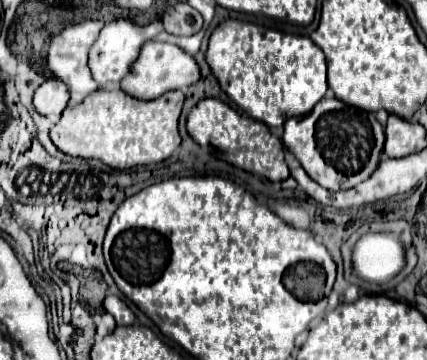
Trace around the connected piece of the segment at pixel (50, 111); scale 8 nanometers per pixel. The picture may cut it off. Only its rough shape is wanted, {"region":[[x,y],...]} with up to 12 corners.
{"region":[[48,78],[34,92],[34,106],[58,118],[68,104],[68,88]]}

